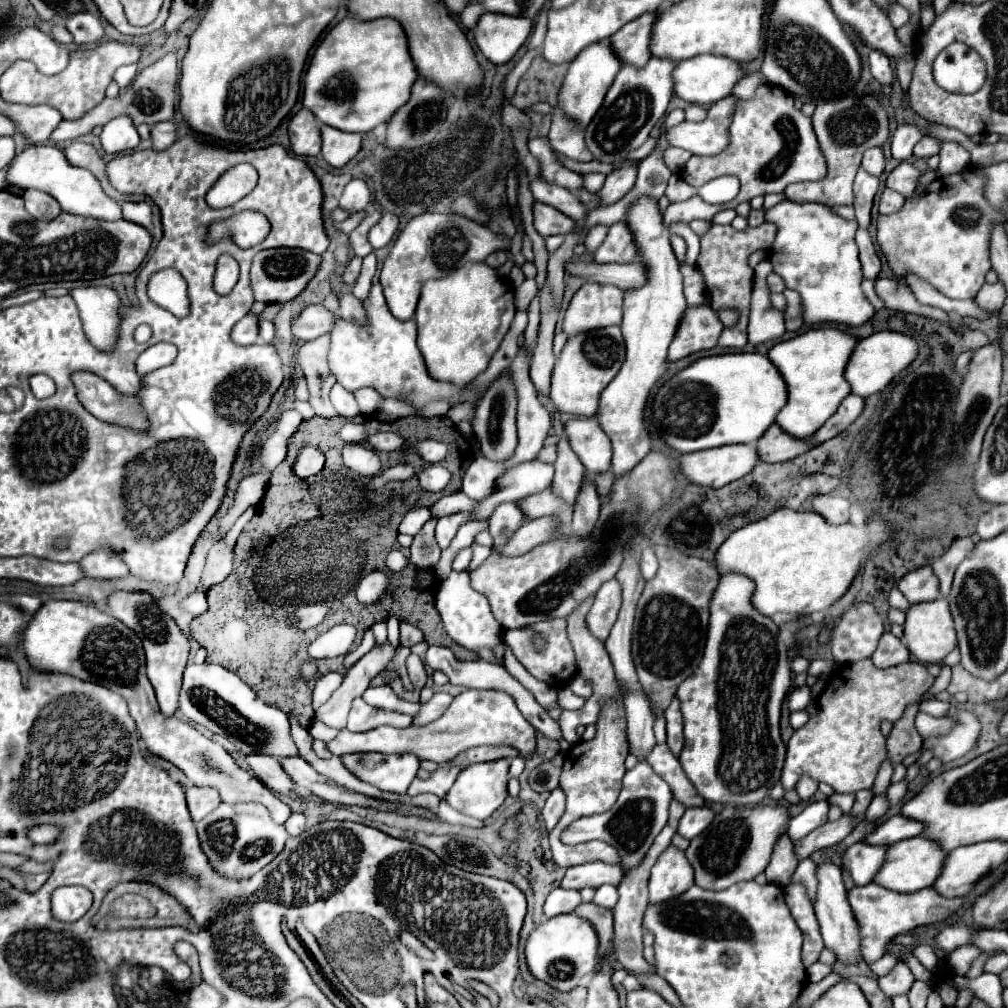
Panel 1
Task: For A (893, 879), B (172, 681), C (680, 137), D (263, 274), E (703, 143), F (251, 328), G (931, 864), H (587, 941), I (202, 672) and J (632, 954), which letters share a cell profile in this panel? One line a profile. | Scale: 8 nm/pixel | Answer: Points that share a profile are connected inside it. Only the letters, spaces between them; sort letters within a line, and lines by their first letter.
A G
B
C E
D
F
H
I
J

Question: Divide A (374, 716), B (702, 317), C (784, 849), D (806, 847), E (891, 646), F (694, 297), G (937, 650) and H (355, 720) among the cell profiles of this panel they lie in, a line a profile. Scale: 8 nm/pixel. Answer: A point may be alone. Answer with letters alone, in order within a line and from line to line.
A H
B
C
D
E
F
G

